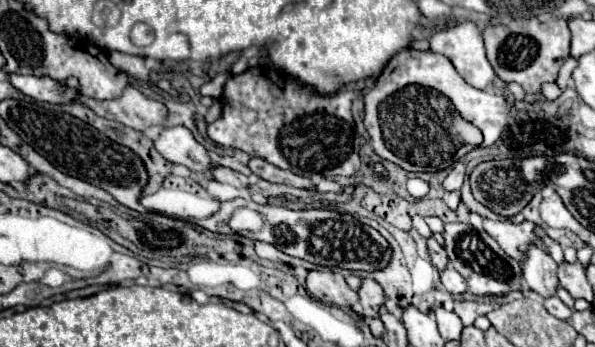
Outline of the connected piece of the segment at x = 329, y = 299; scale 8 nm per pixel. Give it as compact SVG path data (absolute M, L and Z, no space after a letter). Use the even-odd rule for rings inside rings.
M312 270L308 273L308 279L306 279L306 287L308 291L324 301L324 303L356 303L358 301L358 293L356 291L350 291L350 287L346 283L345 277L332 270Z

